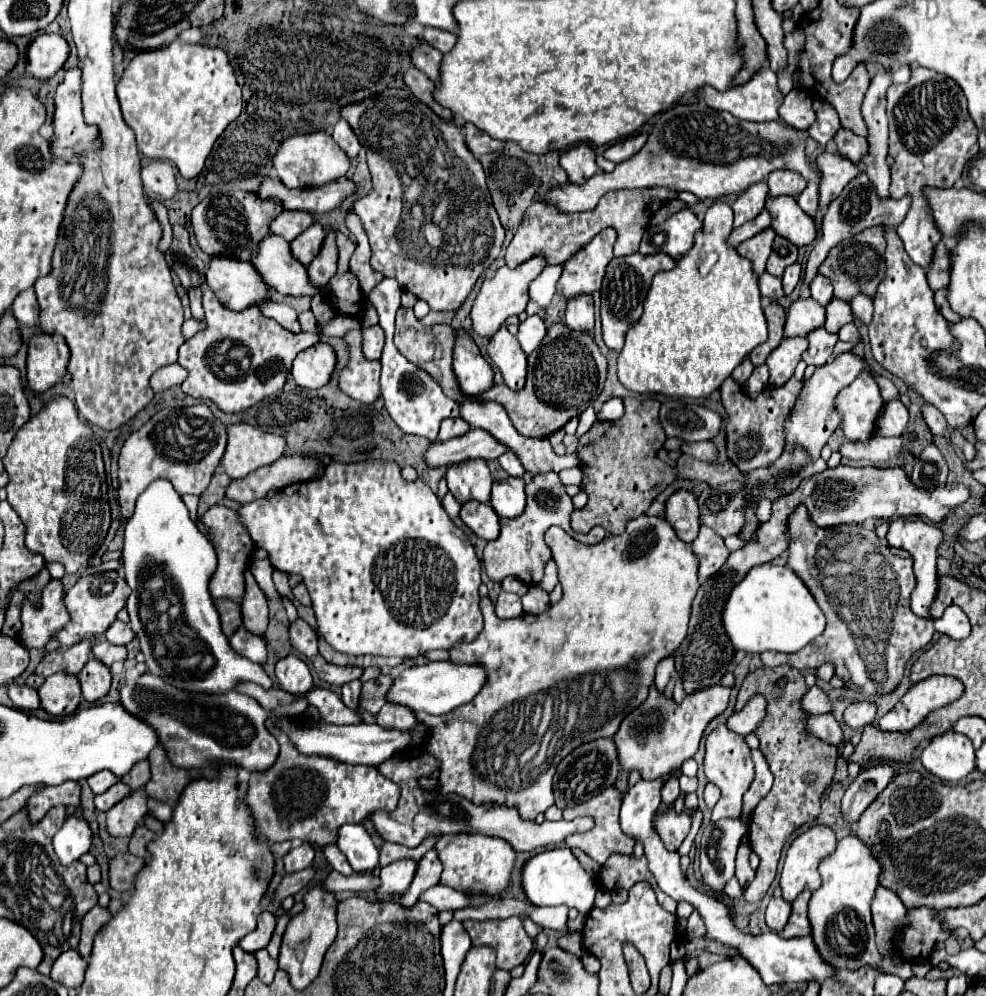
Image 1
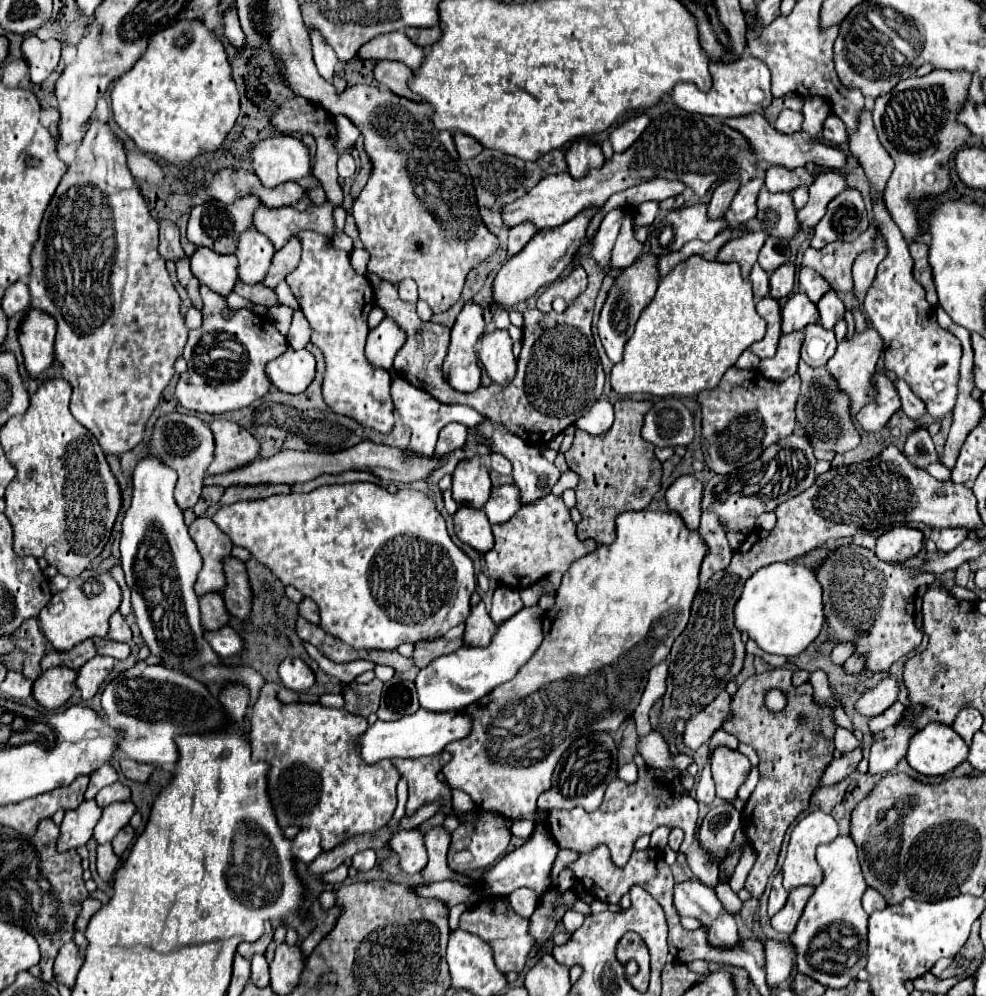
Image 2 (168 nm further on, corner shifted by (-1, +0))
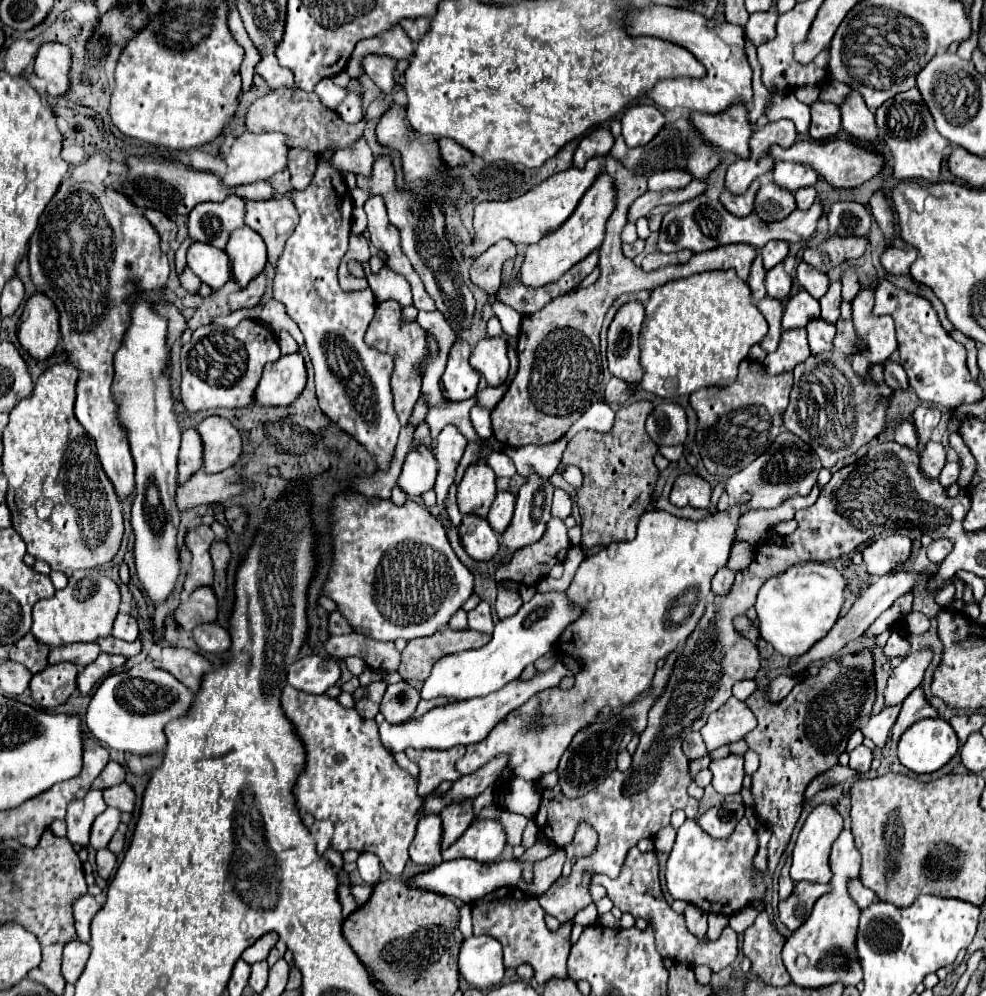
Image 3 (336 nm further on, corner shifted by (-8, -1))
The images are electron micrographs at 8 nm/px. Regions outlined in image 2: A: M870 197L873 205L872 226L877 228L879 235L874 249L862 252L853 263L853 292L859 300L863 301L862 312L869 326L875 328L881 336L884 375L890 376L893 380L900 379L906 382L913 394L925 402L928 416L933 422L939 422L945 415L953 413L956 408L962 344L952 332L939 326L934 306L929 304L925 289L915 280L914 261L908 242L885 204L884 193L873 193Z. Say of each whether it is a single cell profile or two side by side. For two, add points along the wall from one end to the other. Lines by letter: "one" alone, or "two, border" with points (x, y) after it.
A: two, border (879, 233), (885, 247), (885, 254), (876, 268), (864, 301)

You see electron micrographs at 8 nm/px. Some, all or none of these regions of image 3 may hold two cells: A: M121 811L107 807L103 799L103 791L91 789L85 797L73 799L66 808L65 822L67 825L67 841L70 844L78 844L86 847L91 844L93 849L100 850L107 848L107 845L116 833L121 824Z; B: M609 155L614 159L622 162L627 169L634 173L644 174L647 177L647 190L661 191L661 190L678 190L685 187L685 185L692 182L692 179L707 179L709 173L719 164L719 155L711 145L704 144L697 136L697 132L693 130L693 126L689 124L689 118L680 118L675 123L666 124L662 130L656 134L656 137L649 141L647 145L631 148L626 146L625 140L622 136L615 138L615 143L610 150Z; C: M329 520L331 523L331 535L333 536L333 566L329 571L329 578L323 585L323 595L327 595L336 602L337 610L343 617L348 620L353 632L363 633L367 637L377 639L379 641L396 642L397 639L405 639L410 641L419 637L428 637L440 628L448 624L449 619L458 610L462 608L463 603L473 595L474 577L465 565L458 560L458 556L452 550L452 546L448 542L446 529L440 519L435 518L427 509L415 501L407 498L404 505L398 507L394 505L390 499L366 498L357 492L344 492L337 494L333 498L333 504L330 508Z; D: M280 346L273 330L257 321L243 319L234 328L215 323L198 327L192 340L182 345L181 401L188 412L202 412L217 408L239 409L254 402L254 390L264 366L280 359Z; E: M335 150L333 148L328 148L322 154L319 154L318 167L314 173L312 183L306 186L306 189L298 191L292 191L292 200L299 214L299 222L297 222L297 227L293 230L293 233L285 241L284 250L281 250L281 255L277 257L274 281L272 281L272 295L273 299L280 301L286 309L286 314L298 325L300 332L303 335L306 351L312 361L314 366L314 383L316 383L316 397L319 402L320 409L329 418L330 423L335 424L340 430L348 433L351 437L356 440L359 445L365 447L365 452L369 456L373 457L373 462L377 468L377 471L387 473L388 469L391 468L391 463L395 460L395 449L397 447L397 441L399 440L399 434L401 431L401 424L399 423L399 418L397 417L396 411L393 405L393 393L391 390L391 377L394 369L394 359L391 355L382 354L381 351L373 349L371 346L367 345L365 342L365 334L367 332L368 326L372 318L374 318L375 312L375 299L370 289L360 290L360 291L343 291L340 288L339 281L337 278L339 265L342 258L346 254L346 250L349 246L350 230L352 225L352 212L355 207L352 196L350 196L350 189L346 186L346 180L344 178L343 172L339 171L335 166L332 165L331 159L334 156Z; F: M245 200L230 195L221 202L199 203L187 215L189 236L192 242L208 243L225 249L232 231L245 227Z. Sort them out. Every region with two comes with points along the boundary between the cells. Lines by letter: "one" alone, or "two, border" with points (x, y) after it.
A: two, border (107, 808), (91, 824), (88, 837), (89, 843)
B: two, border (693, 177), (685, 168), (675, 167), (658, 170), (647, 178)
C: one
D: one
E: one
F: one

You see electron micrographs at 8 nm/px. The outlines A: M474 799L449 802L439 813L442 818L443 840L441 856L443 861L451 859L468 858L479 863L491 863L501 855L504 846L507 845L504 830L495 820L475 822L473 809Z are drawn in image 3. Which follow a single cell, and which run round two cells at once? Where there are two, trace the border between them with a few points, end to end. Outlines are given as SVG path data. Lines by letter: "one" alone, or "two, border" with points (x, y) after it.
A: two, border (473, 820), (453, 842), (441, 850)

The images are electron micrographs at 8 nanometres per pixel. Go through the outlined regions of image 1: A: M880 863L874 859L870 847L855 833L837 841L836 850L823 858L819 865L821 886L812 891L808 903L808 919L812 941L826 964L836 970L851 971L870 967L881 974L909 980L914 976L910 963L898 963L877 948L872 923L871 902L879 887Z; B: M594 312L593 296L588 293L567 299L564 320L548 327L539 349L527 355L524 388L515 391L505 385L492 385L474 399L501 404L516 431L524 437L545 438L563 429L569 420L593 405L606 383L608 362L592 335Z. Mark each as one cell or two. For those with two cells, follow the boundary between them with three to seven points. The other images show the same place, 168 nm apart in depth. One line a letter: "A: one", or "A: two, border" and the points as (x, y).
A: one
B: two, border (562, 321), (572, 330), (586, 330), (591, 334)

